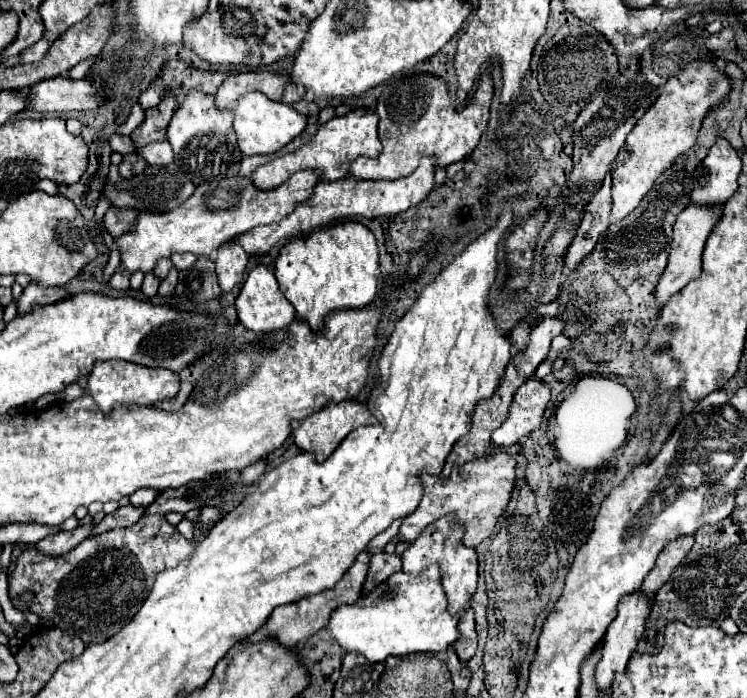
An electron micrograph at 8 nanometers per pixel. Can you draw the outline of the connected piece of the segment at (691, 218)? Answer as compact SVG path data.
M690 204L684 208L684 212L678 214L676 222L674 222L674 240L672 240L672 250L670 250L670 258L668 258L668 266L658 282L658 290L656 290L656 300L658 304L666 304L670 300L672 294L676 294L678 290L682 290L690 280L700 276L700 256L706 244L708 234L712 232L712 228L718 224L722 206L698 206L698 204Z

